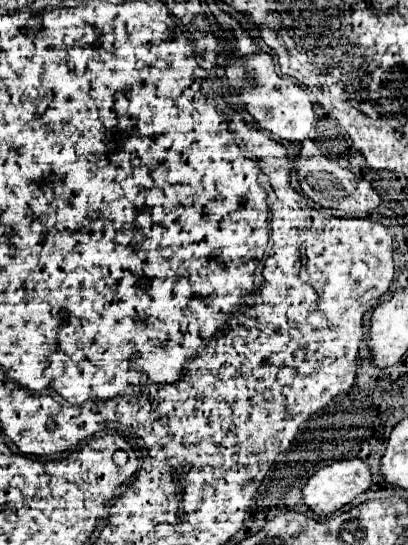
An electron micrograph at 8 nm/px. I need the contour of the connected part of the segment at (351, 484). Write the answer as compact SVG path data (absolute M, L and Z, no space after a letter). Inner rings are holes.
M341 460L341 462L333 462L325 468L321 468L317 474L313 474L301 496L303 496L303 504L309 506L315 514L327 518L331 514L335 514L337 510L341 510L345 504L351 504L359 494L363 494L365 490L369 490L371 486L371 472L369 472L369 466L363 462L363 460Z

